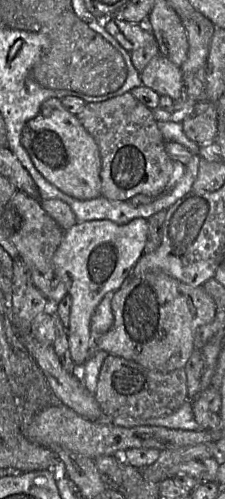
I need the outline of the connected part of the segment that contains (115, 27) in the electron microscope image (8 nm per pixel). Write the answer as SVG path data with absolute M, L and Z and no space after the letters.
M112 16L105 20L105 27L128 52L143 47L155 38L146 26L146 22L130 23L120 17Z

